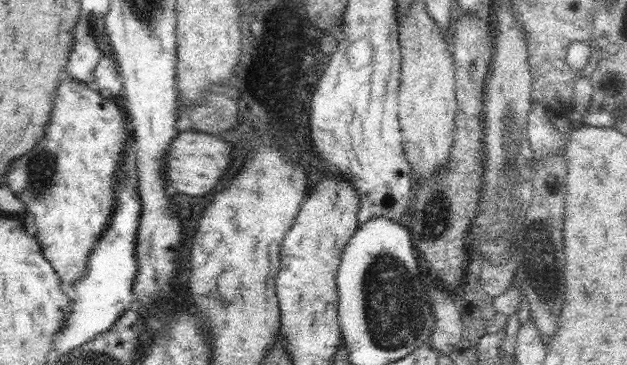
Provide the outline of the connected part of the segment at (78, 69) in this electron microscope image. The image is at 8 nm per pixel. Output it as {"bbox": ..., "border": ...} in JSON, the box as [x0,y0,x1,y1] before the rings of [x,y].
{"bbox":[67,43,102,85],"border":[[[76,43],[71,49],[69,63],[67,66],[67,74],[72,78],[76,78],[81,83],[94,85],[94,69],[97,69],[99,59],[102,58],[102,51],[98,48],[98,44]]]}

